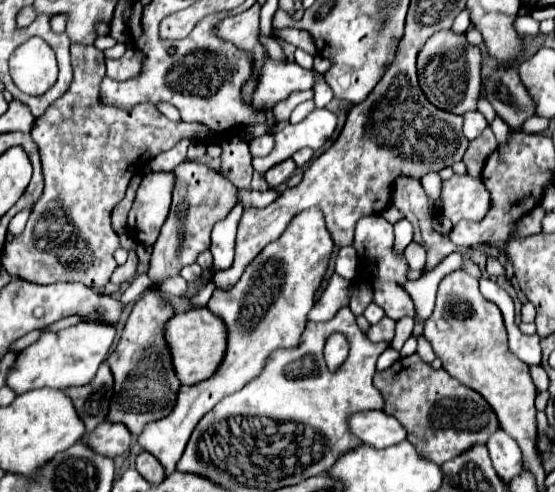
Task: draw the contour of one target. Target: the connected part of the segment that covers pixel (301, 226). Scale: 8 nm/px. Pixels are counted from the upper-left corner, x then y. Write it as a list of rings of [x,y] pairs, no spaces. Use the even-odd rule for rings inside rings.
[[[320,209],[304,210],[294,217],[278,240],[270,242],[246,266],[242,278],[230,290],[216,290],[212,294],[208,310],[218,314],[226,326],[226,354],[222,364],[212,378],[192,386],[180,386],[172,414],[158,422],[150,422],[138,436],[138,444],[162,462],[166,474],[176,470],[176,462],[180,460],[196,422],[206,412],[210,412],[224,396],[242,390],[248,382],[258,378],[274,350],[298,346],[300,334],[306,328],[306,316],[314,306],[314,294],[328,270],[332,250],[334,240],[326,230]]]

